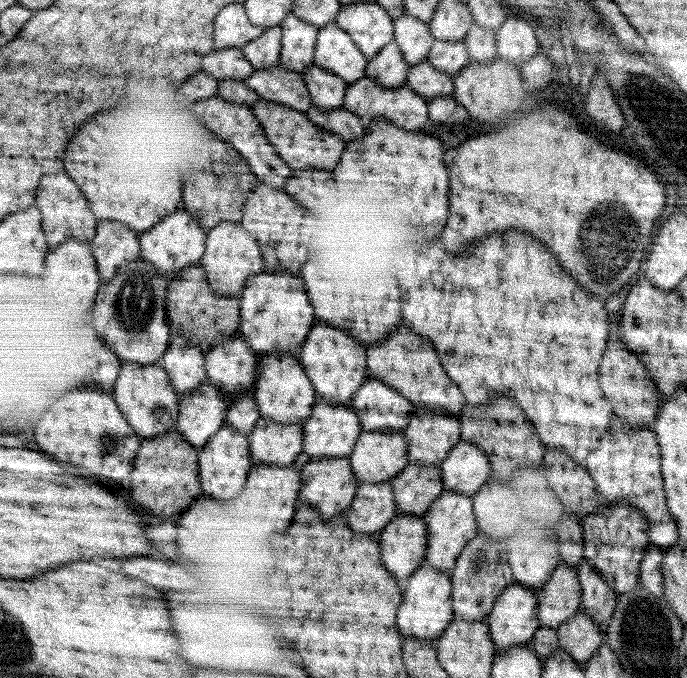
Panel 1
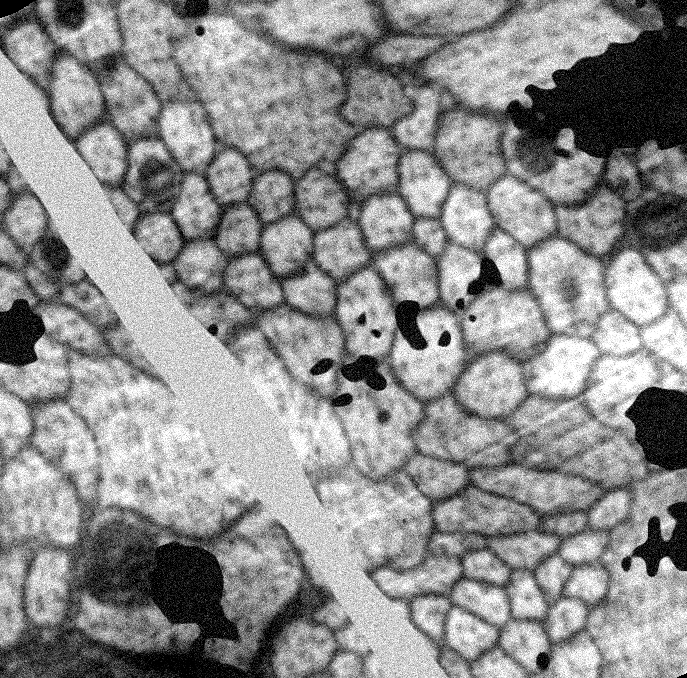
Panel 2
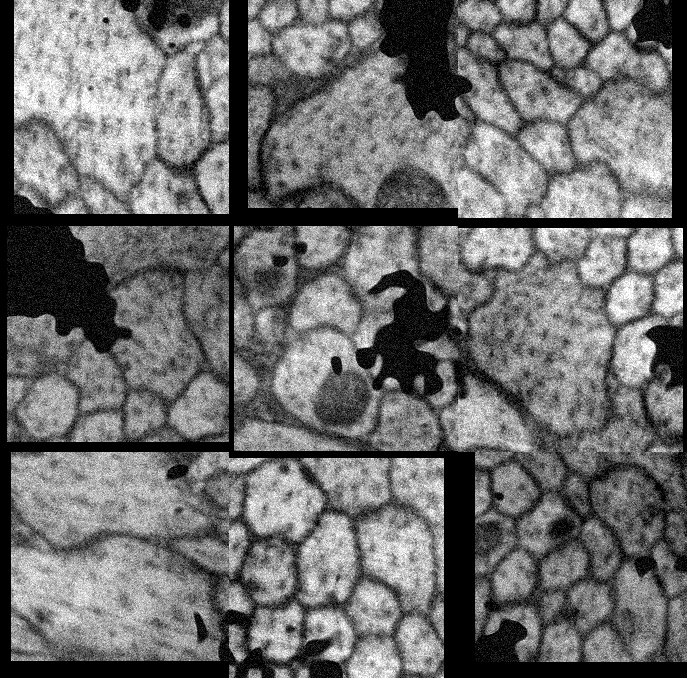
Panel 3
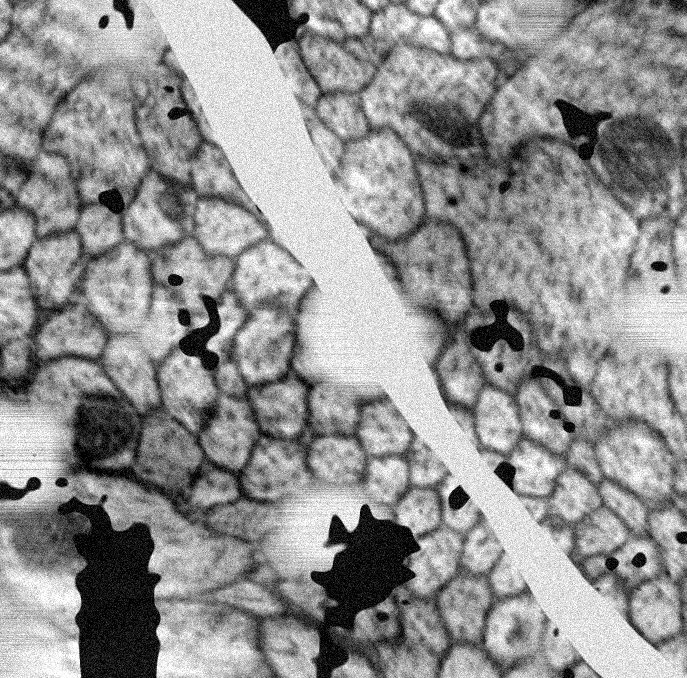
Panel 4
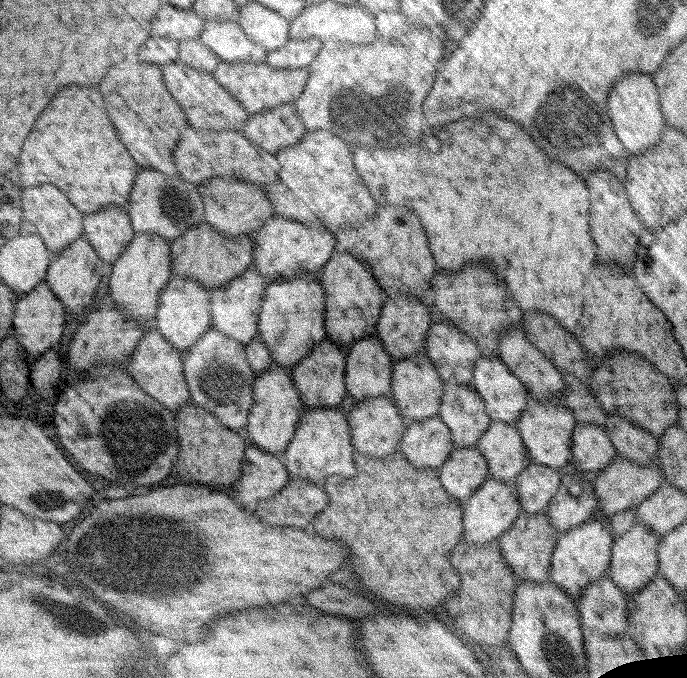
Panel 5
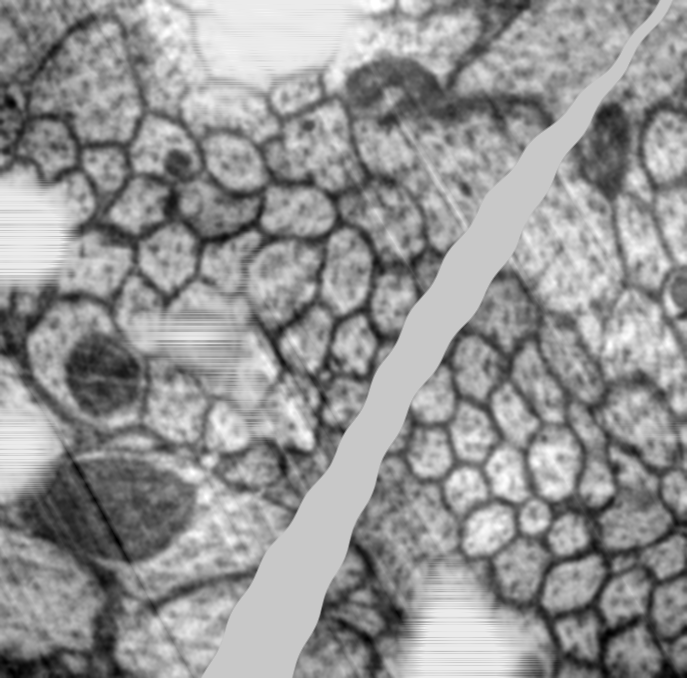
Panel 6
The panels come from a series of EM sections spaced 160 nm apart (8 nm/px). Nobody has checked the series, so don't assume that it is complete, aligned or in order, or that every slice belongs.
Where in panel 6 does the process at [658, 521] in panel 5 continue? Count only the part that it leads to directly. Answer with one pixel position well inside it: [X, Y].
[665, 561]

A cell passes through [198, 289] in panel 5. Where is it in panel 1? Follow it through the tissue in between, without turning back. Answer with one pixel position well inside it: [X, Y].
[184, 363]

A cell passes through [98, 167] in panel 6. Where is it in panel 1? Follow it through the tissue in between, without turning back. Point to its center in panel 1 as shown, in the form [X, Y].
[116, 243]

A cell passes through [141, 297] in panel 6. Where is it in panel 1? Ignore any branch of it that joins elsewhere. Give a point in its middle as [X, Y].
[144, 392]

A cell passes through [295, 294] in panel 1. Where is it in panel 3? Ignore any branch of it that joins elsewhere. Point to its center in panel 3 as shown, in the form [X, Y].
[281, 500]

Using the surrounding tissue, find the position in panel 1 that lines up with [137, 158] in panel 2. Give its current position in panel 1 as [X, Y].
[489, 581]

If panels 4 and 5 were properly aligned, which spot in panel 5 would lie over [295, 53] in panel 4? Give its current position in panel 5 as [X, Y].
[215, 99]

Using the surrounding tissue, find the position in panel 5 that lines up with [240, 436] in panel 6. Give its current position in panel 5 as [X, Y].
[278, 460]

